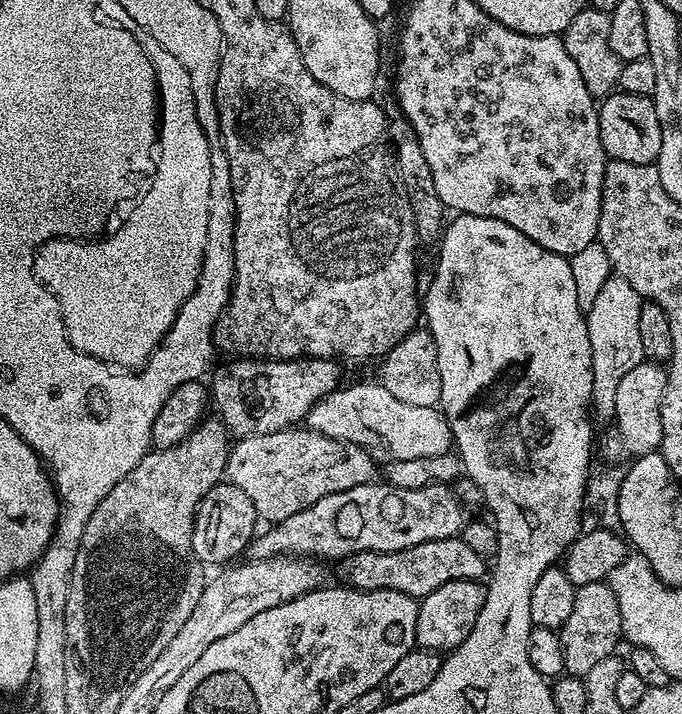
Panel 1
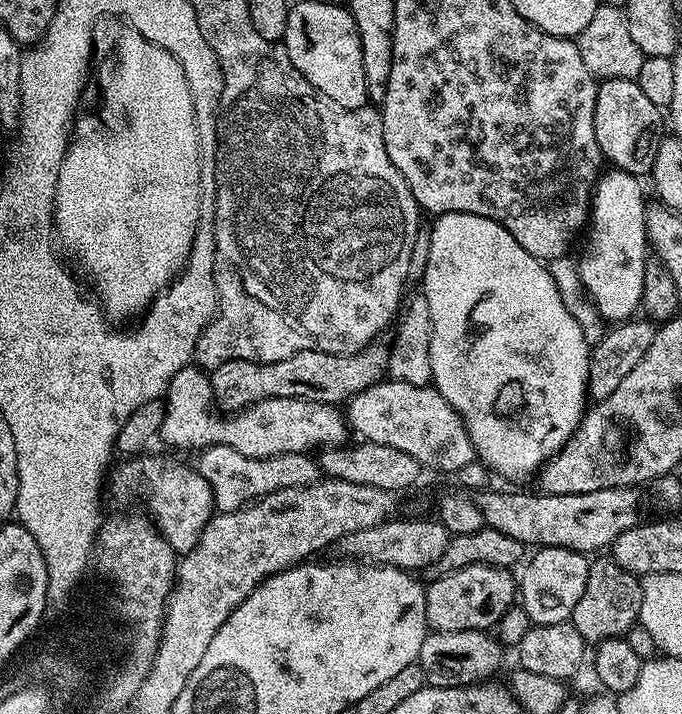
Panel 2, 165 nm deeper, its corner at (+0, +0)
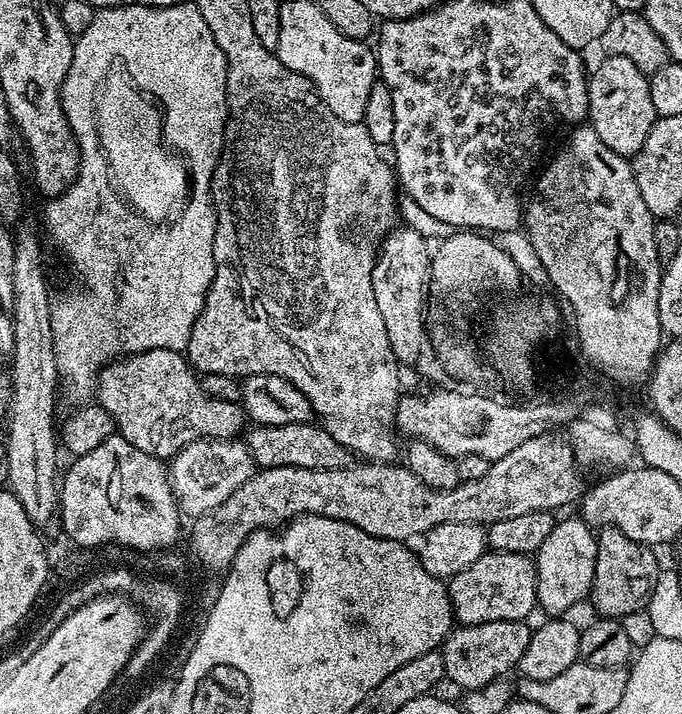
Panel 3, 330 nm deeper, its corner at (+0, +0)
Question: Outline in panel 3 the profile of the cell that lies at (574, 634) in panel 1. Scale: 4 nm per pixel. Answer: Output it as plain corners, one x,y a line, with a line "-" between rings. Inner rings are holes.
611,526
599,529
596,545
598,562
594,562
594,582
590,593
590,601
596,607
595,615
600,618
623,618
626,614
645,611
650,594
654,594
654,582
658,582
658,574
662,571
662,564
656,561
657,553

